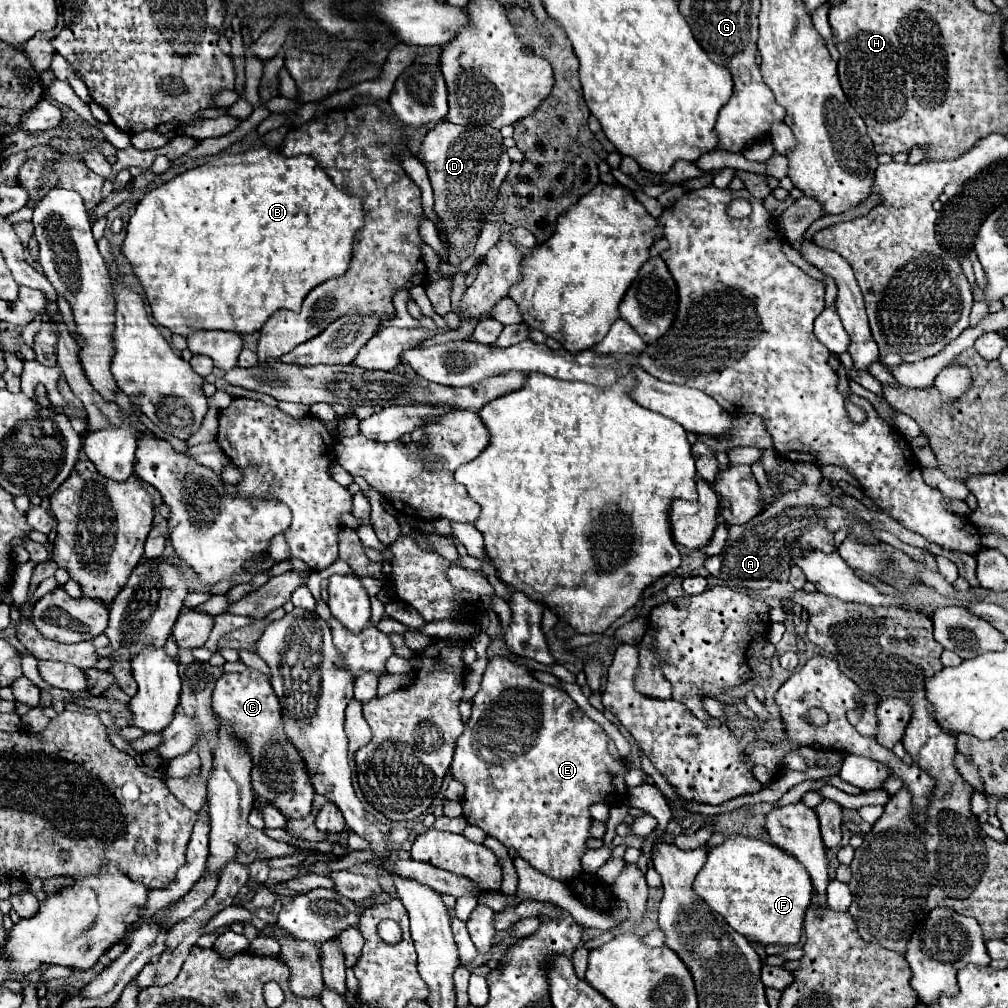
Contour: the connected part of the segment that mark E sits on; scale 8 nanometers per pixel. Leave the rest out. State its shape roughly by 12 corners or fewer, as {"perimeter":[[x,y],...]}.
{"perimeter":[[491,658],[451,776],[465,820],[561,882],[589,806],[627,796],[607,736]]}

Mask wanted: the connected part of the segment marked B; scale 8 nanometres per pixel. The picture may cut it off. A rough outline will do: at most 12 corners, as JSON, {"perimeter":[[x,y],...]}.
{"perimeter":[[309,156],[211,158],[121,254],[173,334],[251,336],[343,276],[357,196]]}

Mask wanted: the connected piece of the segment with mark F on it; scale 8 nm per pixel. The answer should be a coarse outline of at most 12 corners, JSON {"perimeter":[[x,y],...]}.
{"perimeter":[[729,836],[693,890],[751,944],[795,946],[809,872]]}

